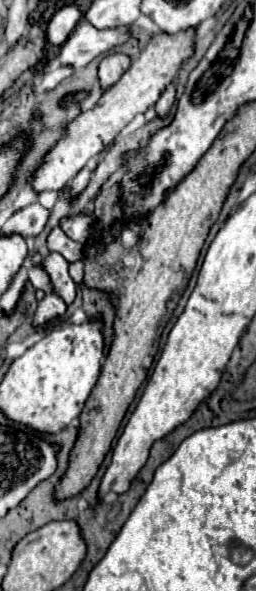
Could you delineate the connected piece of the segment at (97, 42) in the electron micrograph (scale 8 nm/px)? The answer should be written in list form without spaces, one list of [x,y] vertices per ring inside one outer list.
[[[81,20],[75,30],[71,32],[71,36],[65,42],[65,50],[61,46],[59,52],[59,62],[61,64],[69,64],[75,70],[87,66],[93,58],[97,58],[99,54],[105,54],[109,50],[113,50],[115,46],[125,44],[131,38],[131,30],[97,30],[95,26],[89,26],[89,22]]]

